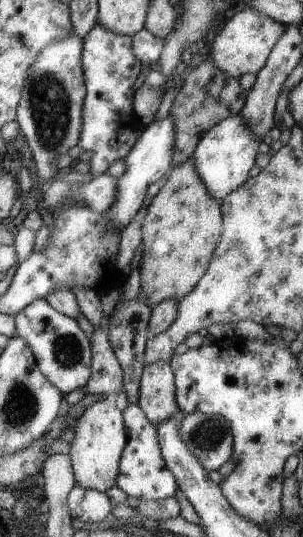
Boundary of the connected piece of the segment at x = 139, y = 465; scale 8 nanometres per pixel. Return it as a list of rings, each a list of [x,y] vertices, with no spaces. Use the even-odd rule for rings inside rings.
[[[129,403],[124,409],[127,422],[128,441],[123,449],[123,457],[119,463],[119,477],[116,485],[129,496],[130,500],[158,501],[172,497],[178,491],[179,484],[175,474],[167,468],[162,446],[159,444],[158,428],[148,421],[143,409],[136,403]]]

